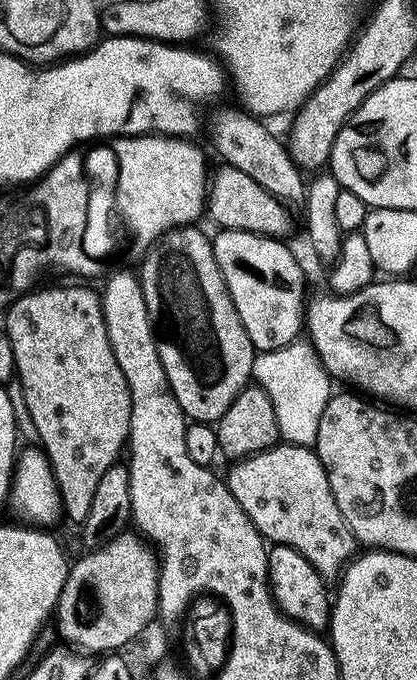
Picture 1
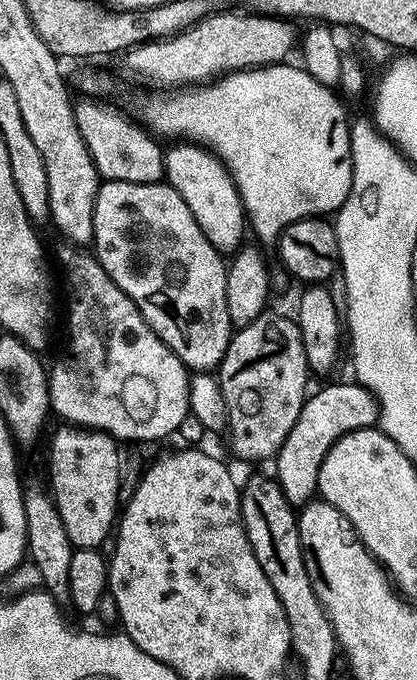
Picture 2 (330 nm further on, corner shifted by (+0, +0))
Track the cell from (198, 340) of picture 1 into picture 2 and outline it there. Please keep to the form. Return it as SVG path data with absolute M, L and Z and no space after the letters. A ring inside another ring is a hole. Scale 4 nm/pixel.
M167 182L101 183L94 206L96 260L138 306L165 346L196 374L219 369L234 331L227 313L225 257L202 234L190 206Z

